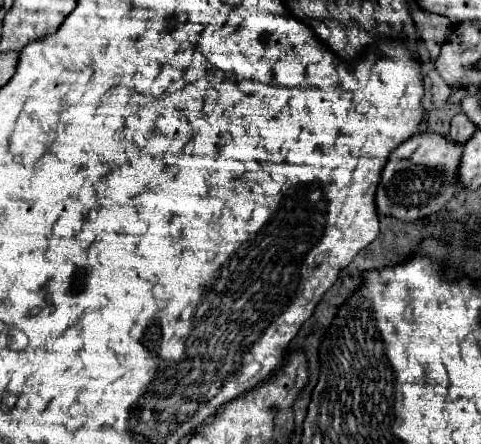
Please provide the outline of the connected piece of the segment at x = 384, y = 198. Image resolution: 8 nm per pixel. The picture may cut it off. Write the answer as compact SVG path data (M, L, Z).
M415 134L393 150L375 194L377 214L395 216L403 222L413 222L439 212L459 190L457 164L463 146L441 138L439 134Z

